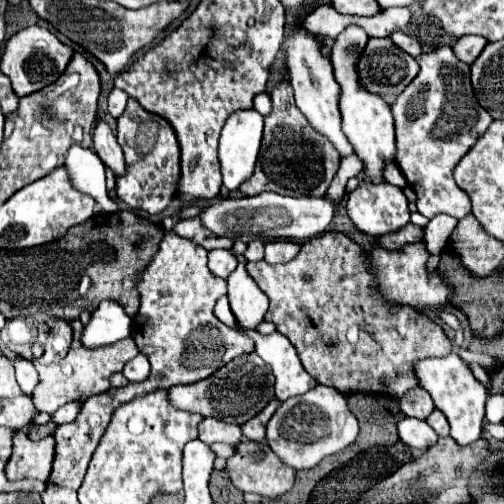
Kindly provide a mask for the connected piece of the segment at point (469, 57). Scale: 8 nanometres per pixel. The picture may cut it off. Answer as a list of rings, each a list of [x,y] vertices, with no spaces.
[[[469,35],[469,37],[457,39],[455,45],[453,45],[453,51],[455,51],[455,55],[457,55],[463,63],[471,65],[471,63],[479,57],[479,53],[483,51],[485,45],[487,45],[487,41],[485,41],[485,39],[479,39],[479,35]]]

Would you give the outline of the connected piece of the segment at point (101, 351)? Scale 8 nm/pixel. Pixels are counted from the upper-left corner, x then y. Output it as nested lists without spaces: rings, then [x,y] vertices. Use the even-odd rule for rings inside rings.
[[[75,319],[75,321],[71,321],[71,327],[73,327],[73,343],[71,343],[71,349],[69,349],[65,361],[57,363],[57,365],[33,363],[37,373],[39,373],[39,383],[37,383],[31,399],[33,399],[33,405],[37,407],[37,411],[41,411],[41,413],[53,415],[61,405],[65,405],[69,401],[89,399],[91,395],[107,391],[111,387],[109,385],[109,375],[115,373],[115,371],[121,371],[123,365],[139,353],[137,347],[135,347],[135,341],[131,337],[127,337],[119,343],[113,343],[113,345],[103,345],[103,347],[89,349],[81,343],[83,325]]]

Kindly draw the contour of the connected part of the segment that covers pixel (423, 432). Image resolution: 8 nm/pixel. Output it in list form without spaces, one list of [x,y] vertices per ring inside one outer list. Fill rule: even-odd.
[[[401,419],[397,423],[399,429],[399,439],[419,451],[429,449],[431,445],[437,443],[437,433],[423,421],[423,419]]]

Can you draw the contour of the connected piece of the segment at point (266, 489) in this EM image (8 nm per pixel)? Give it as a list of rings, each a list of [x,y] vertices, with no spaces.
[[[241,441],[235,447],[235,453],[227,459],[227,467],[225,471],[229,473],[231,483],[241,489],[243,493],[257,493],[261,497],[267,499],[277,499],[279,495],[287,493],[293,487],[293,479],[295,479],[295,469],[287,467],[271,449],[265,441],[257,443],[257,441]]]

